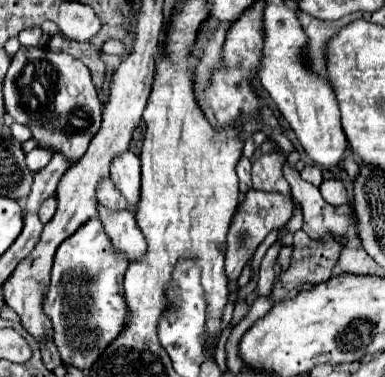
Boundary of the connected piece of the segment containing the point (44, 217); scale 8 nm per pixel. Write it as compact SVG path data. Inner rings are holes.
M52 196L52 198L48 198L48 200L40 206L40 210L38 210L38 218L40 218L40 222L42 222L42 224L50 222L50 218L54 216L54 212L56 212L56 198Z

